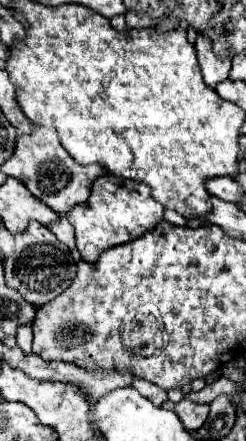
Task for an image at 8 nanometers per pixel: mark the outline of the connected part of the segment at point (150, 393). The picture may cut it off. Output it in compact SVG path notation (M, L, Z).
M136 378L134 384L132 384L144 398L148 398L152 404L156 406L162 406L164 402L168 402L168 394L164 390L160 390L156 384L144 380L144 378Z

